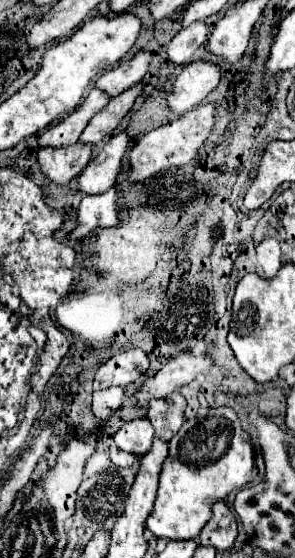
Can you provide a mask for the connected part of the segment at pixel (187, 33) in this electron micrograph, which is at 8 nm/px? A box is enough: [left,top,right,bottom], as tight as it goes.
[168,21,210,65]

